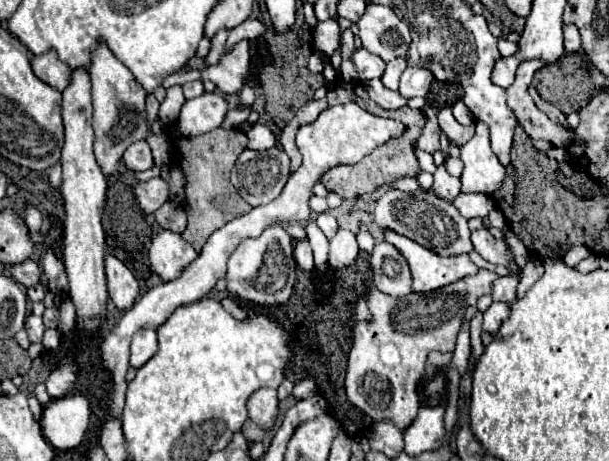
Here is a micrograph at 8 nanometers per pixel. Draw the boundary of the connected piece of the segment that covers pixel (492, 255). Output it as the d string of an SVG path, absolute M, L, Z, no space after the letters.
M487 229L473 231L471 241L473 241L473 247L481 253L483 259L487 259L493 265L503 265L513 273L519 273L519 265L515 261L511 247L507 245L507 241L495 239Z

